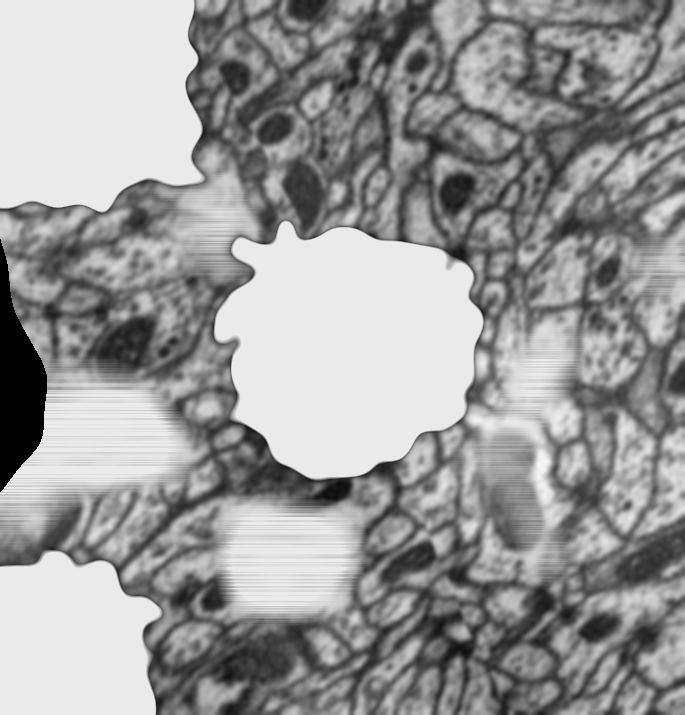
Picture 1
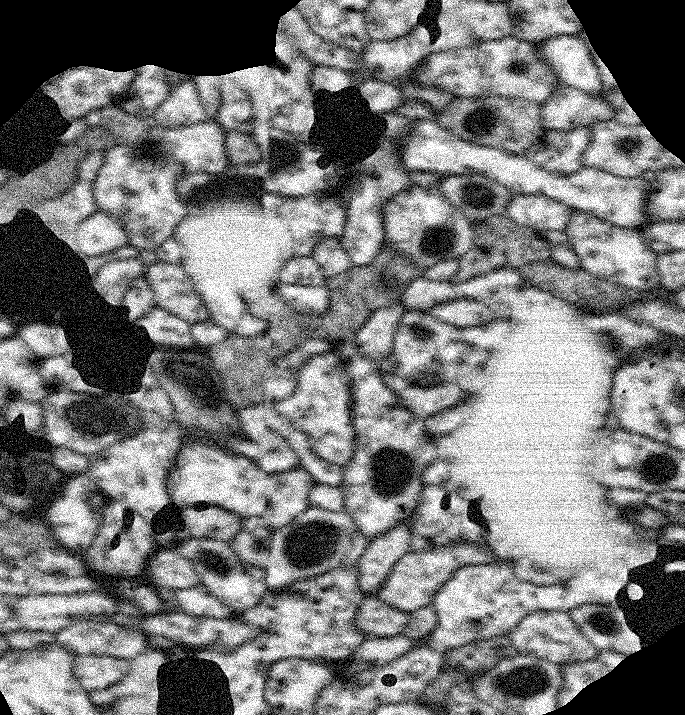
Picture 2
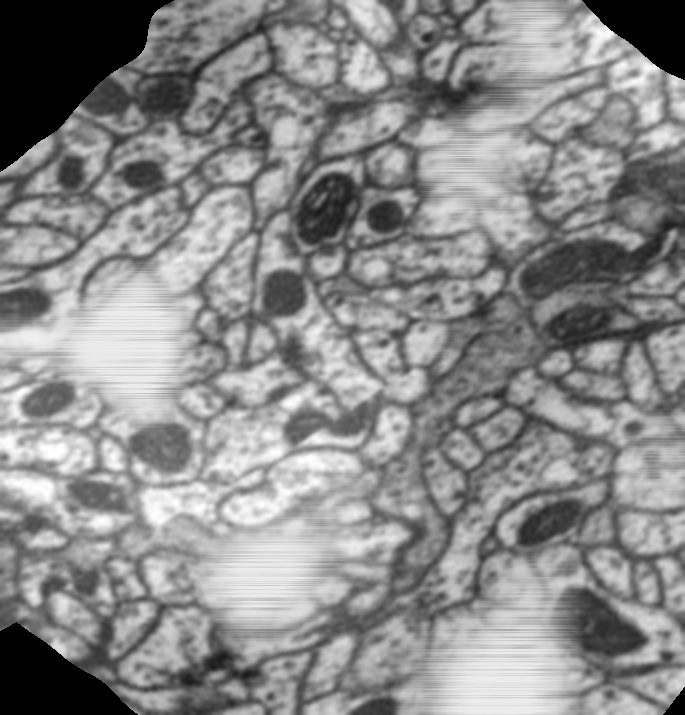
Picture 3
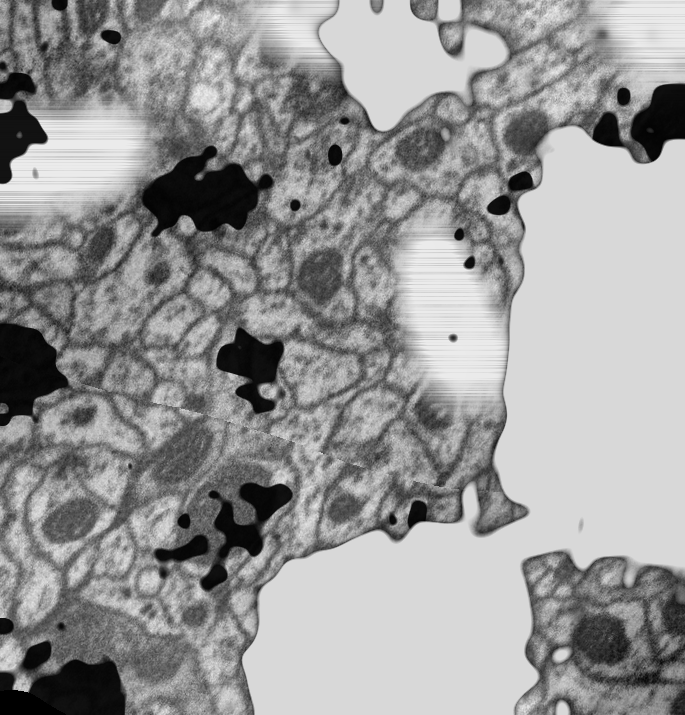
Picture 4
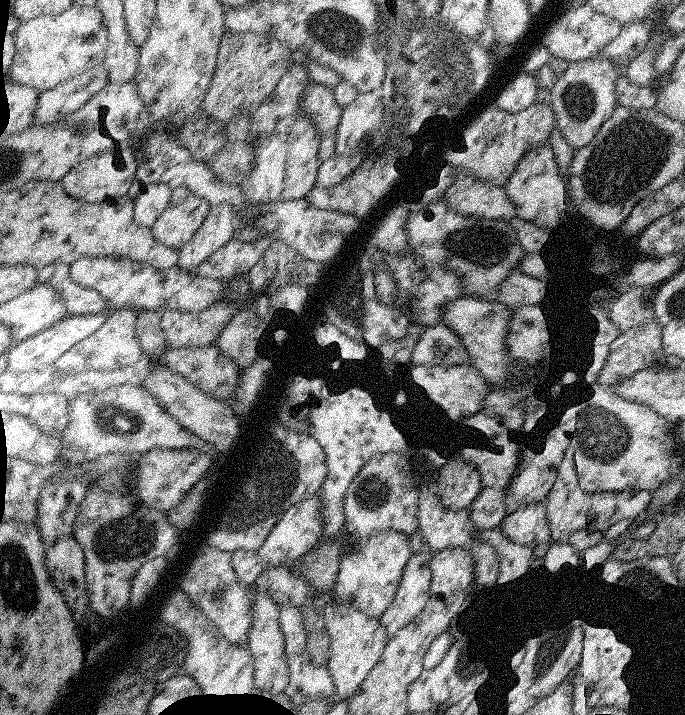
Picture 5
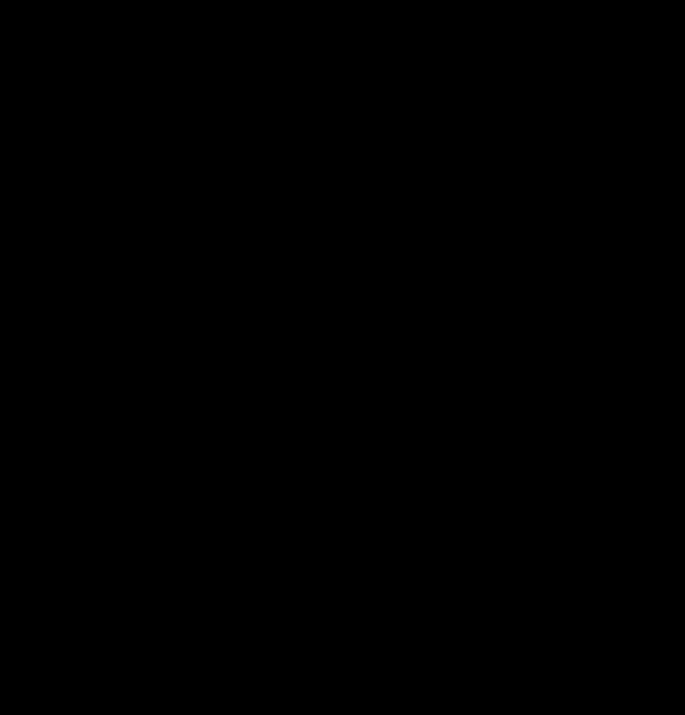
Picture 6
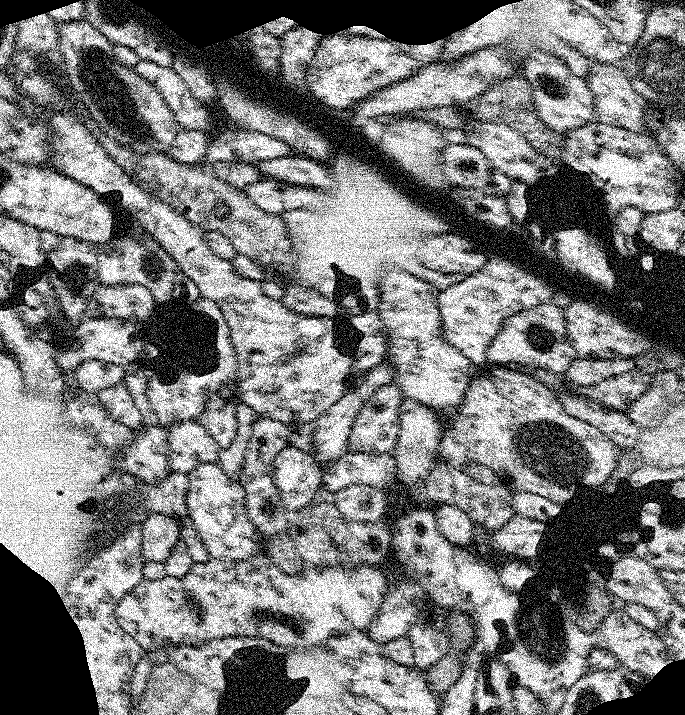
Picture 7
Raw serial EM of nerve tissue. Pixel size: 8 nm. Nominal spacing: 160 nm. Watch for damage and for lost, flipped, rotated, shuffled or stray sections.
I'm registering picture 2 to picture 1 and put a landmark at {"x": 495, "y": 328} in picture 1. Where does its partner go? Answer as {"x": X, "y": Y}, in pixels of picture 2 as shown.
{"x": 431, "y": 492}

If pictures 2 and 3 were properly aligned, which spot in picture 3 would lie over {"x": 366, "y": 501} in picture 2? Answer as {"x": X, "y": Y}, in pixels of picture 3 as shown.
{"x": 297, "y": 260}

